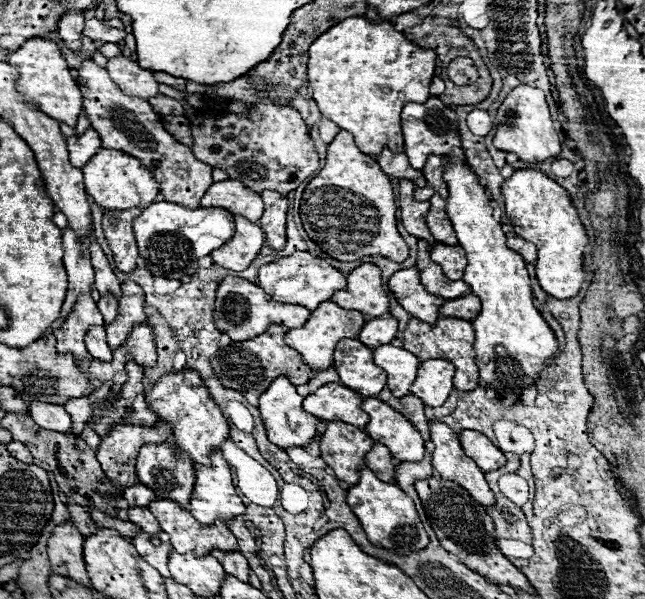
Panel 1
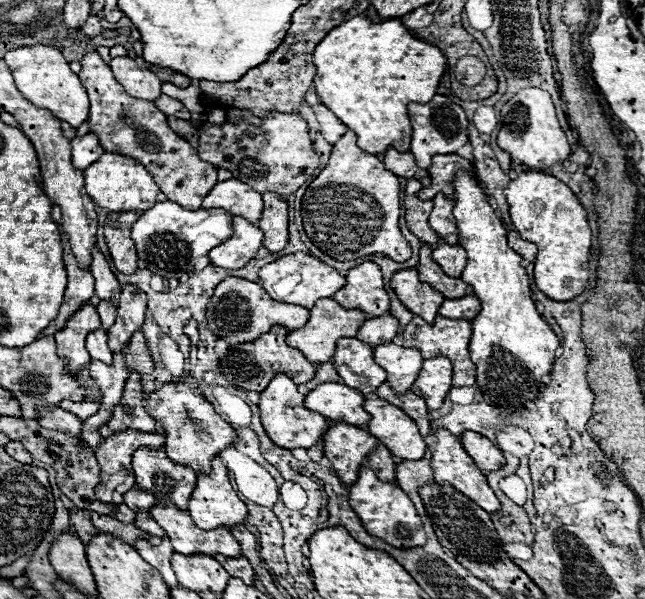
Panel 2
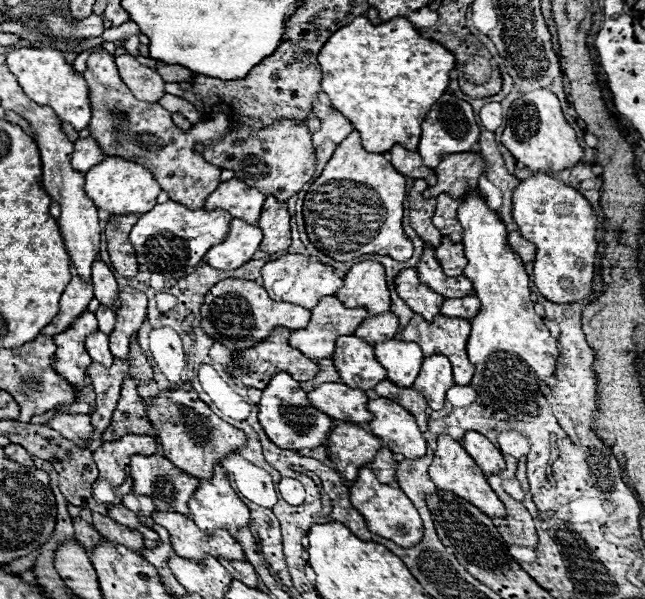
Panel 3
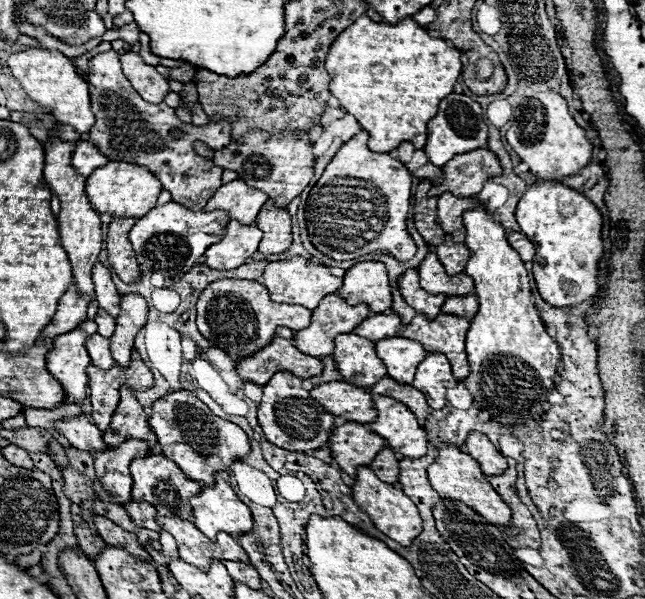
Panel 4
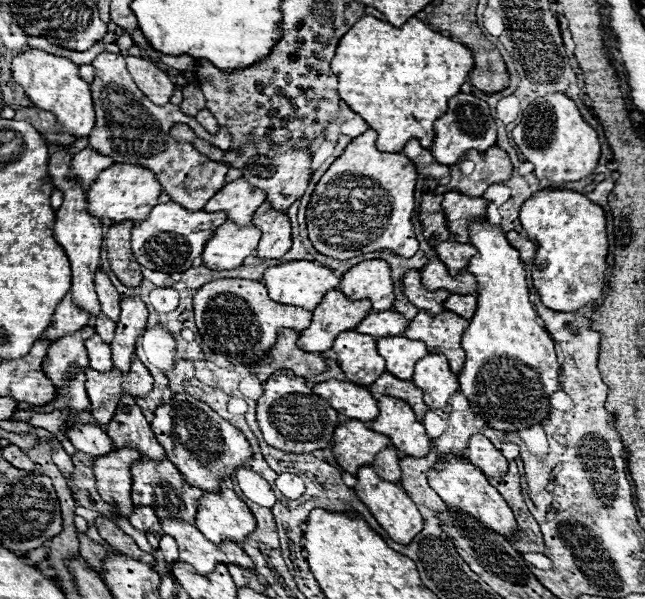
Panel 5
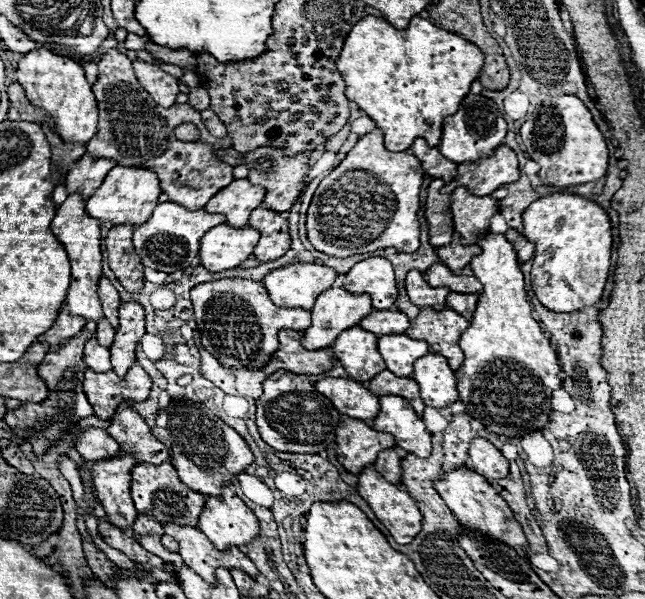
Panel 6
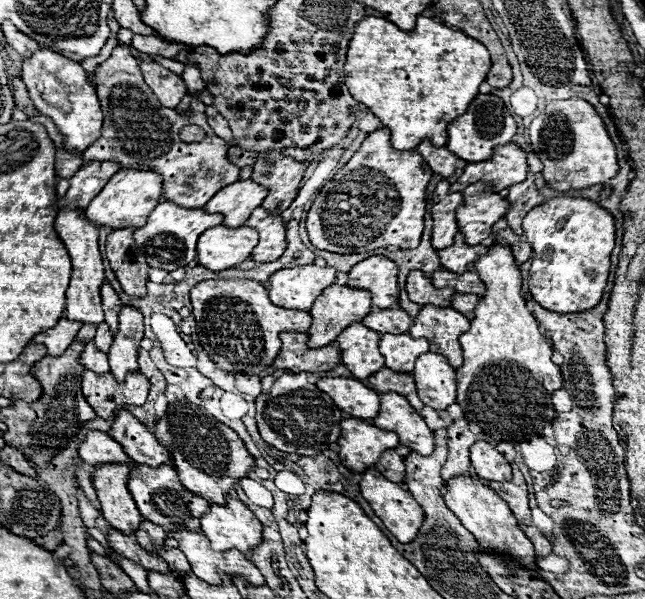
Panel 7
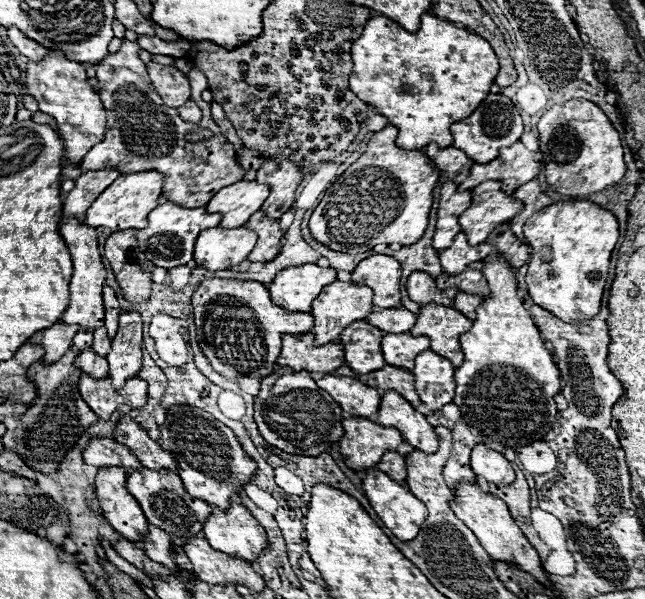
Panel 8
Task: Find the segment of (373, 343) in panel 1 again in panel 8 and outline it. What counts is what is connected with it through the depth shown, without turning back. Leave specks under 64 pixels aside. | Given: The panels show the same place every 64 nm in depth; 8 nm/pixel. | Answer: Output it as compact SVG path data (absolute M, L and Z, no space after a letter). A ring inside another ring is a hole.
M386 308L386 310L376 310L376 312L368 314L366 322L382 332L402 334L414 326L416 316L412 312L408 312L406 308Z

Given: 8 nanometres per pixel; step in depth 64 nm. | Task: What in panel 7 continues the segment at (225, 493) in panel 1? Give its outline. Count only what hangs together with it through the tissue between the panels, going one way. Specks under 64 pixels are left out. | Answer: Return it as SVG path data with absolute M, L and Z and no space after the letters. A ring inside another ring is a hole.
M230 492L226 496L226 504L224 506L210 502L210 510L204 514L204 518L200 518L200 522L202 522L202 532L212 542L212 550L218 550L218 552L226 552L230 548L238 548L242 554L248 554L254 546L258 546L262 542L260 520L254 516L252 510L246 508L246 504L242 500L234 498L234 492Z

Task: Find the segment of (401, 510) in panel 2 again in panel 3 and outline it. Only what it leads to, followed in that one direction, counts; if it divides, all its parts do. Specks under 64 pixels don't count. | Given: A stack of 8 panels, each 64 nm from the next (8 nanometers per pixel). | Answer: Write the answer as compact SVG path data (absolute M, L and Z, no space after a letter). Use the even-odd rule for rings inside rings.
M360 468L358 480L350 488L350 502L360 514L364 514L368 530L396 542L402 548L416 546L424 536L422 520L420 520L418 510L414 508L414 504L408 500L408 496L400 488L378 482L370 468Z

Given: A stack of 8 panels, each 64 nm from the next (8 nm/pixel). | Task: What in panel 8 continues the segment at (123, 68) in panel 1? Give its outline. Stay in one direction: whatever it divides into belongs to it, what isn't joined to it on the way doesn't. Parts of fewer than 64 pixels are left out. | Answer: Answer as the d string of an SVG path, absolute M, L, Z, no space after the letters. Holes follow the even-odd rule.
M148 62L146 70L148 70L152 86L156 88L156 92L160 94L166 106L178 108L186 100L190 100L190 82L174 66L162 66L156 62Z

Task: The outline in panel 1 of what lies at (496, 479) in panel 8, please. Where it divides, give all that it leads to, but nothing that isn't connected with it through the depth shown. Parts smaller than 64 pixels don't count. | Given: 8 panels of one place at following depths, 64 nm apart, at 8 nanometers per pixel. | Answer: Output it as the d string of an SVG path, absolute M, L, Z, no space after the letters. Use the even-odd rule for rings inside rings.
M462 430L460 432L460 444L462 444L466 456L470 456L480 466L482 472L496 470L496 468L504 466L504 462L506 462L504 454L480 432Z

